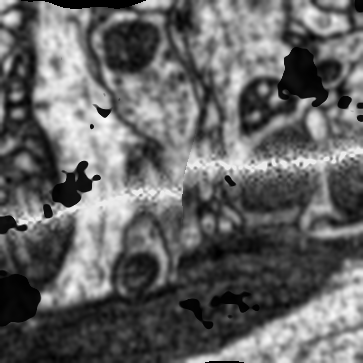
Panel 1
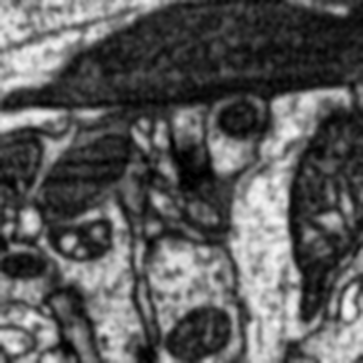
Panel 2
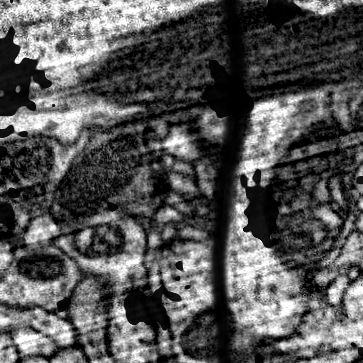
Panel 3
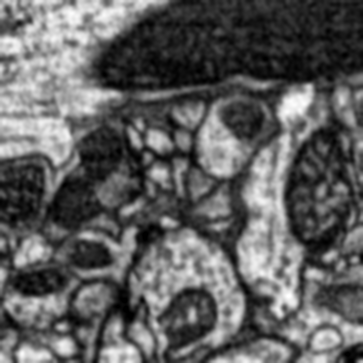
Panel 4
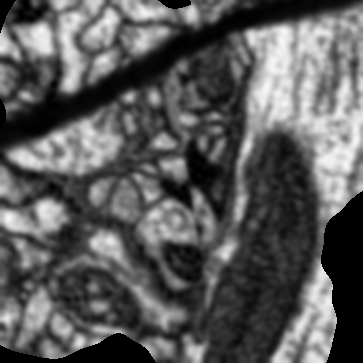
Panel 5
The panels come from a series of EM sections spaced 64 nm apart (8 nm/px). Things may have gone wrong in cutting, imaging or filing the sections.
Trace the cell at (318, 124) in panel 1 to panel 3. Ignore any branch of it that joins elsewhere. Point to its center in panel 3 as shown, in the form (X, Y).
(43, 231)

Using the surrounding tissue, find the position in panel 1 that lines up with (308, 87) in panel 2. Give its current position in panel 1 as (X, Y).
(72, 300)

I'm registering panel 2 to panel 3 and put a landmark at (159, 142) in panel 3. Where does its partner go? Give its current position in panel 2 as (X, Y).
(144, 143)

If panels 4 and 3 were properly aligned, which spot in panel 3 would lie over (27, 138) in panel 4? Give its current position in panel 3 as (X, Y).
(33, 124)

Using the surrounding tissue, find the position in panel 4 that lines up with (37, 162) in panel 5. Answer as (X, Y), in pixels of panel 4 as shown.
(229, 289)

